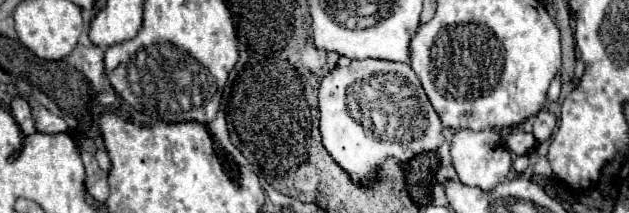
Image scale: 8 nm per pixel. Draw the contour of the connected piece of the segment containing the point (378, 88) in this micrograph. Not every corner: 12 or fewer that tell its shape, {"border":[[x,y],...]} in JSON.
{"border":[[354,60],[318,88],[322,144],[358,186],[442,146],[404,62]]}

